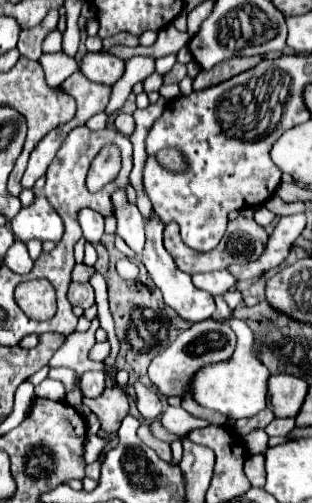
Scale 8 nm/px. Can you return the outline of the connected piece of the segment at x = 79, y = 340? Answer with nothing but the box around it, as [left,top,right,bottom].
[50,316,106,380]

